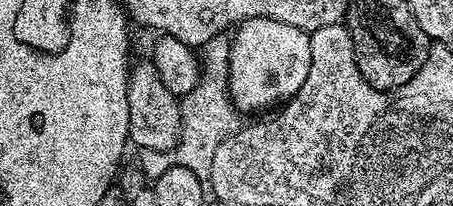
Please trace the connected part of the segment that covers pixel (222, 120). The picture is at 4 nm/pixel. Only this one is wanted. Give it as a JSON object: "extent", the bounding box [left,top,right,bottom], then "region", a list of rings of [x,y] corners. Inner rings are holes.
{"extent":[142,33,244,180],"region":[[[223,33],[212,37],[200,49],[202,75],[198,78],[196,89],[192,93],[181,96],[180,117],[182,118],[182,136],[170,151],[142,151],[142,171],[156,180],[165,170],[173,166],[184,166],[193,169],[208,169],[212,165],[212,156],[220,149],[222,142],[243,126],[244,119],[237,107],[230,100],[228,78],[230,76],[230,44],[229,34]]]}

